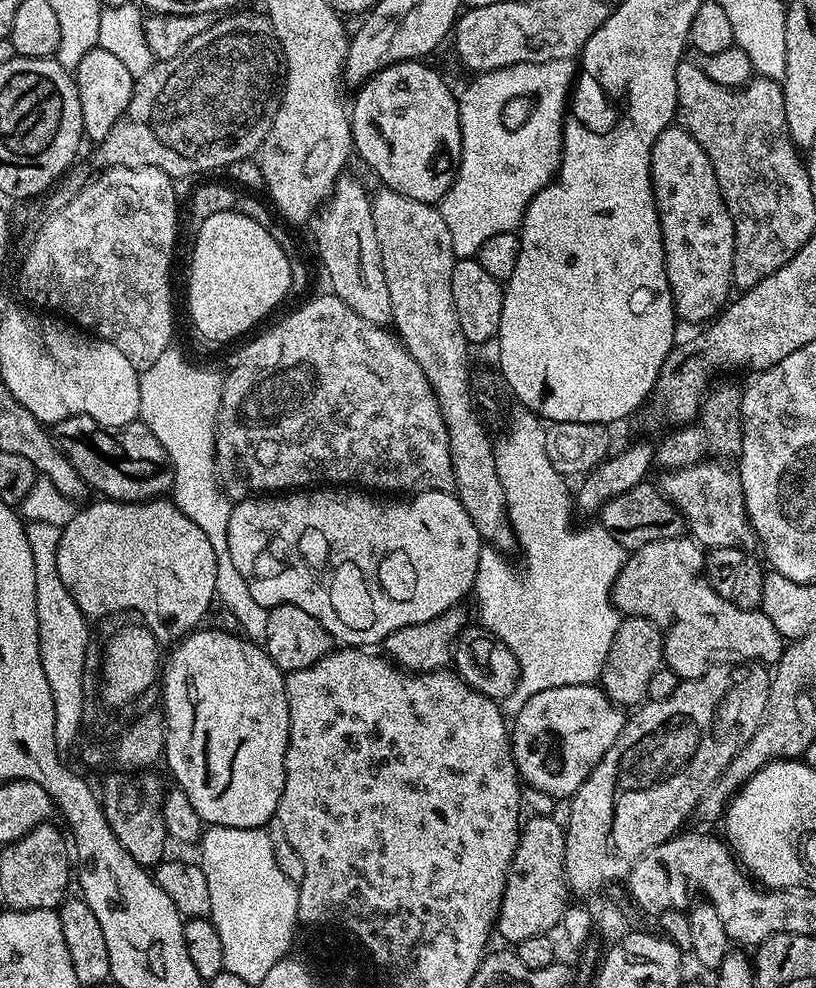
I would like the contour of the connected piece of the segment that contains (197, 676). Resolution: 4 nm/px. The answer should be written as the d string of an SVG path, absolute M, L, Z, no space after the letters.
M208 627L189 632L163 661L162 760L168 763L176 779L173 780L175 787L181 788L186 798L190 798L190 806L198 810L205 825L263 829L275 817L284 789L284 755L288 753L285 673L280 671L280 667L268 657L267 651L259 643L235 631L215 632Z

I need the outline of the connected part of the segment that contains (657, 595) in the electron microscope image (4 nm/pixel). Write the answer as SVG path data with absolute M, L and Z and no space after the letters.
M677 538L675 540L659 540L658 542L650 542L646 546L635 549L625 559L622 570L618 574L618 578L612 587L612 602L616 609L624 616L641 616L650 622L654 622L654 626L659 628L664 634L664 664L674 674L680 676L681 681L697 680L699 676L703 676L708 671L710 665L717 659L715 658L719 652L733 652L733 657L739 658L744 662L759 662L764 666L775 666L780 661L780 656L783 654L786 641L784 637L778 634L778 630L774 630L773 624L770 623L770 618L766 618L766 614L759 610L742 610L738 606L734 606L734 602L726 602L726 598L722 598L722 594L718 594L714 590L714 586L710 586L708 577L704 574L704 557L705 549L701 548L695 540L691 538Z

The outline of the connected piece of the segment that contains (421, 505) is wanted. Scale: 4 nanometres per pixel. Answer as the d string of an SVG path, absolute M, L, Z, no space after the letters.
M316 486L311 490L288 490L283 494L260 494L255 498L245 498L233 503L228 541L230 559L242 574L246 587L258 606L267 609L276 608L280 604L298 606L301 610L306 610L306 614L318 618L318 622L322 622L333 641L344 646L379 645L390 634L394 634L394 630L430 622L446 610L457 607L461 603L460 599L475 589L478 562L482 559L482 541L478 530L474 522L470 522L470 514L466 514L462 502L452 492L418 492L411 498L381 498L371 491L357 490L352 486Z

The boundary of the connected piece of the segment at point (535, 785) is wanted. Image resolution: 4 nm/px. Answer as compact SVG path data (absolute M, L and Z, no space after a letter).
M595 683L554 686L550 690L541 690L538 694L534 694L534 698L524 703L522 710L514 713L514 719L510 724L512 757L516 763L516 769L520 771L521 781L527 787L529 784L536 792L570 798L582 786L582 782L586 782L594 766L602 762L606 750L614 746L618 734L624 732L625 719L625 709L614 703L605 694L603 688Z

